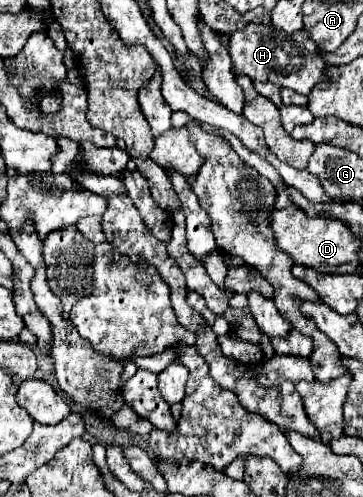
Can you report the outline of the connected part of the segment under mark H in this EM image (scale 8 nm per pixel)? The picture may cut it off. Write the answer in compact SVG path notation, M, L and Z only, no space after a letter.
M247 24L243 30L233 32L229 38L229 54L233 60L233 74L245 74L253 82L271 82L279 88L291 88L305 96L317 82L327 78L327 64L319 54L309 54L289 34L265 24Z

